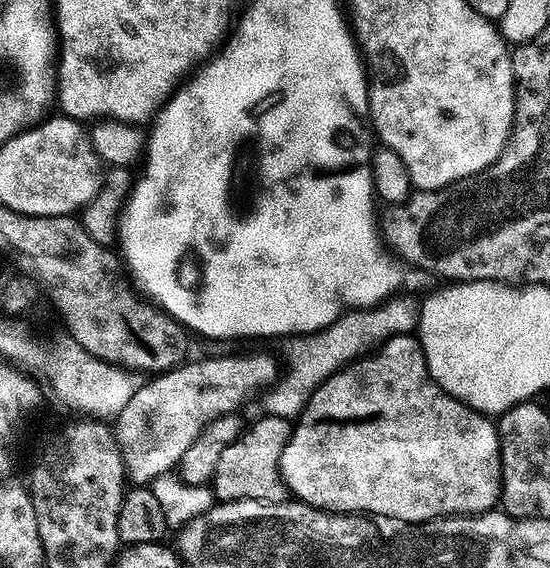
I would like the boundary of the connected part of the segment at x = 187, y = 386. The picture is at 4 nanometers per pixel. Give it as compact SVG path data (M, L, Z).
M224 355L220 359L202 359L199 363L183 362L181 365L147 378L141 387L132 393L132 401L124 405L113 428L126 467L126 478L134 485L150 485L161 475L171 474L181 464L188 445L200 437L200 433L217 415L233 415L238 406L260 387L269 386L278 375L275 361L268 355Z

